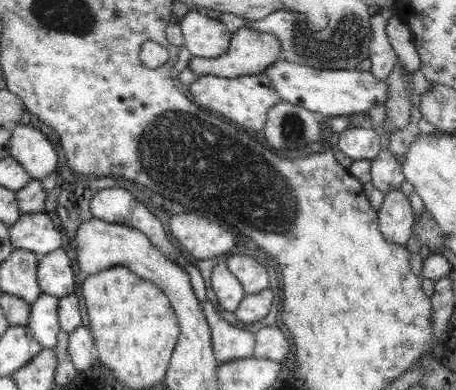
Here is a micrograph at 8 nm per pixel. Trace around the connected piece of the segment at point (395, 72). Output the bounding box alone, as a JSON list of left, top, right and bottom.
[383,60,409,135]

